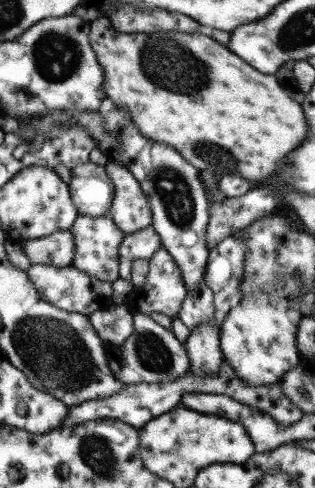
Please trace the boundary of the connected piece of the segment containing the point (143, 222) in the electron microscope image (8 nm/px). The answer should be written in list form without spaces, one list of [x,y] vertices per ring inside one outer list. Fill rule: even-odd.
[[[111,160],[104,168],[115,186],[109,213],[115,225],[127,235],[152,226],[148,196],[141,190],[133,173],[125,165]]]

